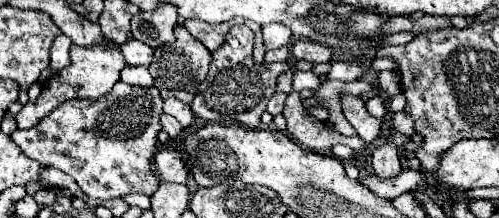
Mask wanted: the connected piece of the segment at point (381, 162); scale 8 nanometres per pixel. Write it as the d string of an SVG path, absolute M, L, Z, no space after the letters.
M383 142L373 150L373 170L379 178L389 178L401 172L399 150L393 142Z

